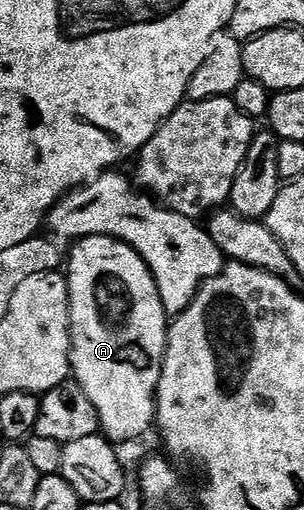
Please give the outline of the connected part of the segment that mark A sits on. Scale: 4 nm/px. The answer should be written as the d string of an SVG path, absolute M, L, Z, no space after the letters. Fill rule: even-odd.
M83 237L71 249L74 250L71 253L69 250L68 264L65 266L64 272L68 283L68 291L70 292L70 367L72 377L84 391L84 395L88 395L88 399L92 399L92 407L96 407L98 412L98 423L101 432L114 443L134 441L137 437L144 436L149 429L151 432L156 421L156 398L162 360L166 354L168 314L164 303L160 299L160 291L156 287L156 279L152 275L152 271L144 263L142 256L131 245L125 245L123 241L117 241L114 237Z

